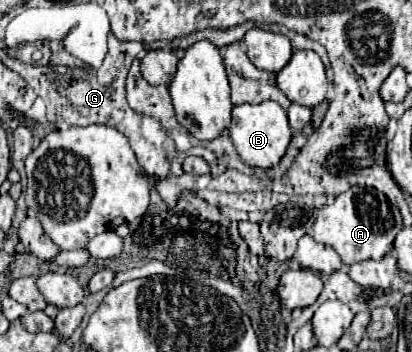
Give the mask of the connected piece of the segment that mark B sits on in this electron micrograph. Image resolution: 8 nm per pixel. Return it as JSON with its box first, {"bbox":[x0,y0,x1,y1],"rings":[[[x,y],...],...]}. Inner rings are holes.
{"bbox":[229,100,291,168],"rings":[[[265,100],[261,104],[237,104],[231,112],[231,126],[229,126],[231,140],[241,156],[241,160],[255,168],[269,168],[281,160],[289,142],[291,142],[291,128],[285,116],[285,110],[273,102]]]}

